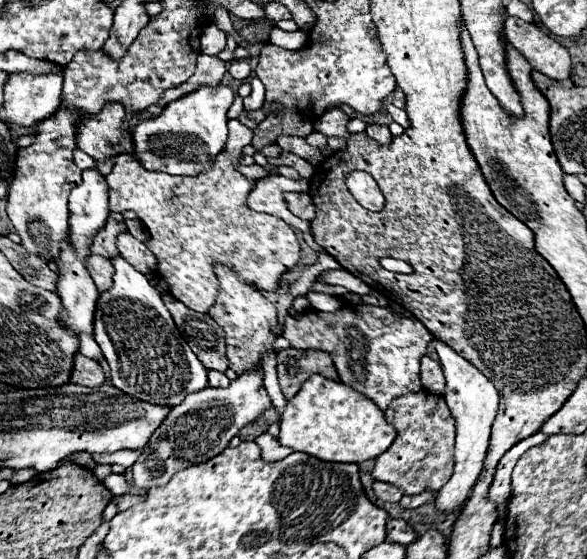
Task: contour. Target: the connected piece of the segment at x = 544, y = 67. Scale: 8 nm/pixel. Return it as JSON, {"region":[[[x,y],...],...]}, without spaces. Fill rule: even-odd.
{"region":[[[506,17],[504,31],[508,43],[518,49],[532,69],[560,83],[570,79],[570,53],[552,37],[542,33],[538,25],[524,23],[518,17]]]}

